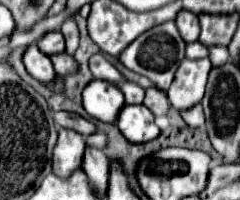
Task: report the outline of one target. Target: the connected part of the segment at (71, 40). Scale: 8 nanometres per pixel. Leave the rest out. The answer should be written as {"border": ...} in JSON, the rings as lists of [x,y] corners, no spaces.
{"border":[[[70,17],[70,19],[62,25],[60,31],[62,31],[64,39],[66,39],[66,53],[68,53],[68,55],[74,55],[74,51],[78,49],[78,27],[76,27],[74,19]]]}

